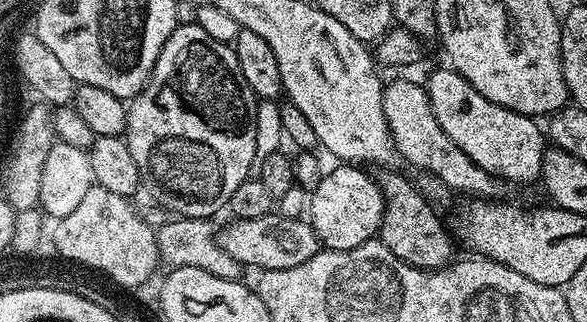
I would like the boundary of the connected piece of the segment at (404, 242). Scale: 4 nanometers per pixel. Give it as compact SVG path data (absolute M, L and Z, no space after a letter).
M393 169L378 170L381 172L375 175L375 182L381 188L381 196L385 202L379 242L391 249L395 257L410 263L412 267L440 269L446 266L454 258L453 245L449 241L448 233L433 213L434 204L426 199L414 184L412 187L403 176L389 170Z

